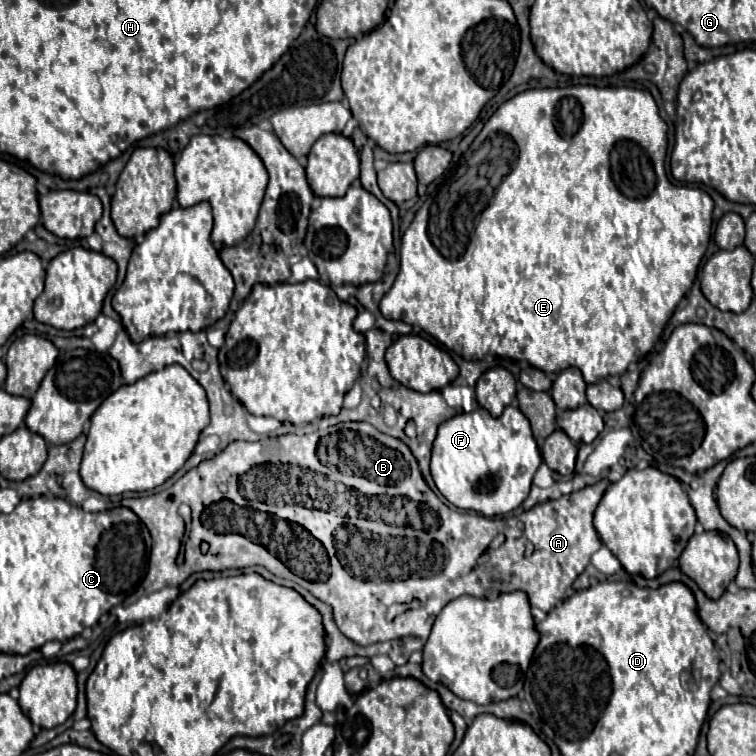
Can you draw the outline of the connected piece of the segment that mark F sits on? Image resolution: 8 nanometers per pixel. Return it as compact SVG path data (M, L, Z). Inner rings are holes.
M507 406L499 418L479 408L441 424L433 442L431 474L439 492L457 508L497 516L515 510L527 498L541 460L529 420L517 408Z

